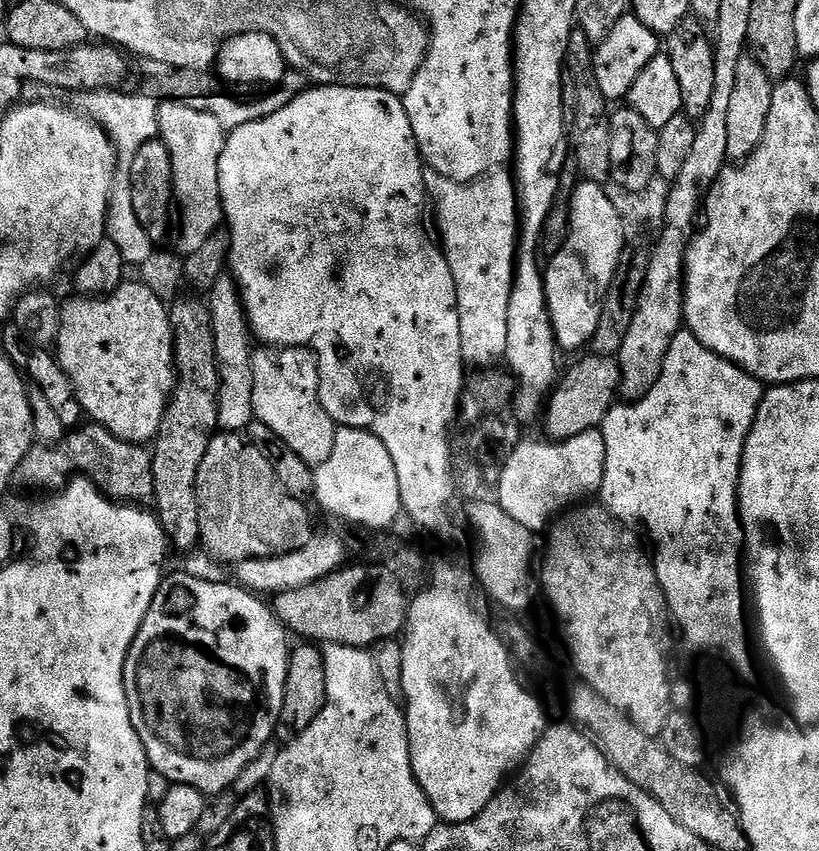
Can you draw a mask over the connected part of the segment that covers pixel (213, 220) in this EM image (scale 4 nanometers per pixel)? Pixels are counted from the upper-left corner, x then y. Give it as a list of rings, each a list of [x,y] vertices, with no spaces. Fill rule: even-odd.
[[[169,98],[156,109],[159,139],[170,152],[174,170],[175,207],[178,209],[180,248],[184,256],[194,254],[225,223],[222,194],[218,184],[218,162],[222,158],[226,133],[214,114],[206,114],[191,103]],[[180,220],[180,224],[179,224]]]

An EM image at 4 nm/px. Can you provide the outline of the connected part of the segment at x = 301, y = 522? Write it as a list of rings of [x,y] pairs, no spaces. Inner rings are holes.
[[[221,431],[213,436],[210,446],[206,450],[206,458],[202,458],[202,466],[198,470],[198,478],[196,479],[196,497],[200,503],[200,543],[201,549],[205,548],[210,555],[216,560],[221,560],[224,564],[235,566],[243,560],[250,558],[270,558],[271,556],[281,556],[287,552],[298,550],[302,546],[306,546],[306,542],[310,542],[310,538],[314,535],[312,528],[312,516],[308,513],[308,504],[303,500],[294,498],[290,494],[286,494],[282,482],[278,482],[278,474],[274,474],[274,466],[270,466],[270,462],[266,462],[266,458],[262,454],[262,450],[258,450],[252,444],[252,441],[245,438],[243,435]]]

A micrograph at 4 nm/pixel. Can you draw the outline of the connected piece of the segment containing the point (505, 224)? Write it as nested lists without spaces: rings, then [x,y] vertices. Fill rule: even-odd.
[[[428,170],[424,173],[424,190],[431,207],[432,204],[436,207],[436,228],[440,231],[438,244],[450,266],[450,274],[454,274],[465,365],[472,367],[473,364],[476,370],[491,369],[499,365],[496,363],[501,363],[506,354],[510,294],[512,293],[512,279],[516,277],[521,219],[513,173],[508,170],[497,170],[488,172],[485,176],[479,176],[477,180],[471,180],[468,184],[459,184],[442,174]]]

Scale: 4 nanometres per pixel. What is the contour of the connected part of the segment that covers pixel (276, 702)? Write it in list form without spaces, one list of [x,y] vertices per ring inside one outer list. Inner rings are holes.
[[[176,572],[173,576],[165,575],[161,579],[160,589],[154,594],[150,610],[128,651],[124,667],[124,685],[126,686],[130,718],[134,722],[134,730],[138,734],[138,738],[142,738],[142,746],[148,755],[151,771],[155,775],[157,772],[162,779],[168,780],[164,782],[169,785],[185,784],[194,786],[209,798],[219,796],[220,793],[229,791],[235,785],[238,774],[242,774],[242,770],[246,770],[246,766],[250,766],[250,762],[257,760],[261,750],[273,739],[272,731],[280,724],[280,711],[286,694],[290,636],[271,607],[260,600],[263,599],[259,595],[232,582],[215,584],[212,580],[199,580],[198,577],[187,576],[184,572]]]

